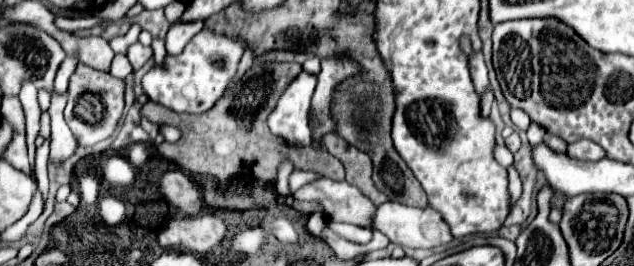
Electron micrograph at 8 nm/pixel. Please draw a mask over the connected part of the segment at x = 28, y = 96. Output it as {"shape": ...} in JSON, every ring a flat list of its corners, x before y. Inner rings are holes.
{"shape":[[25,81,23,83,23,89,19,93,19,101,23,105,23,111,25,111,25,117,27,117,27,148,29,154,29,162,34,173,34,182,37,184,35,175,35,137,39,133,39,115,41,115,41,109,39,109,39,103,37,103,37,87,31,83,31,81]]}

